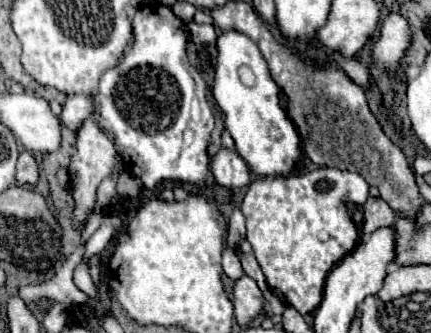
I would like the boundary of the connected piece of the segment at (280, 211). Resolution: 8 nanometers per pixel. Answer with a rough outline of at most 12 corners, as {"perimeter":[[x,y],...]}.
{"perimeter":[[355,172],[261,176],[243,198],[269,288],[313,312],[355,248]]}

